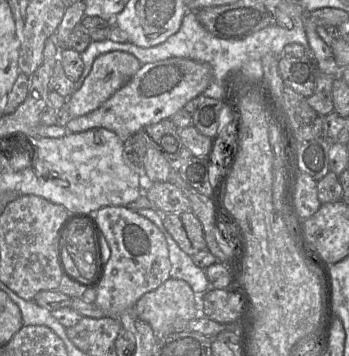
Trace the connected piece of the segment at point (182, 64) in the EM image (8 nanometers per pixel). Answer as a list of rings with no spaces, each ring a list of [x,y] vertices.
[[[173,57],[144,64],[133,78],[98,109],[71,119],[66,128],[71,133],[80,133],[93,128],[113,131],[122,141],[144,127],[171,117],[187,102],[202,95],[213,78],[212,67],[205,62]]]

